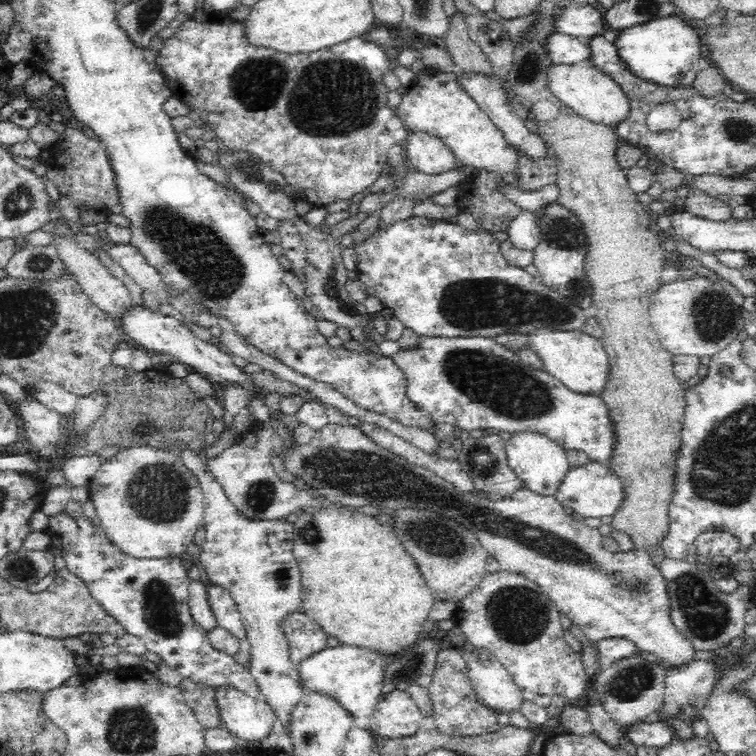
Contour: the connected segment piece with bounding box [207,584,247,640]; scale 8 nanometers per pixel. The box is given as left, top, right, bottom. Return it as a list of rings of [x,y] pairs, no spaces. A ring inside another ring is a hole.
[[[210,584],[207,591],[217,625],[231,632],[239,640],[246,639],[247,630],[242,622],[237,604],[228,590]]]

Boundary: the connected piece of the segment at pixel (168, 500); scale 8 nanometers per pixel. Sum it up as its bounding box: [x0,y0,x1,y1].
[89,445,205,560]

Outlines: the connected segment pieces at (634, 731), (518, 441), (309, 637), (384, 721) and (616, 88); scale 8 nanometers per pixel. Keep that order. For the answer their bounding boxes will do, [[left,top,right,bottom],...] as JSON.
[[626,719,679,748],[506,432,569,496],[283,612,328,662],[369,688,423,738],[548,64,631,126]]

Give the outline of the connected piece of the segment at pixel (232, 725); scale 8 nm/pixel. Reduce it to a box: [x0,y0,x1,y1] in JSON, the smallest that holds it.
[215,686,276,744]

